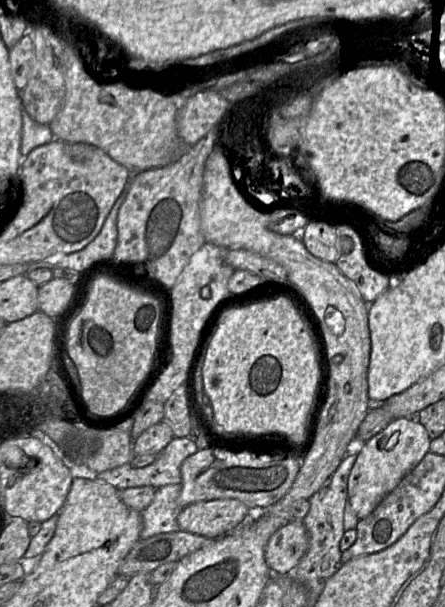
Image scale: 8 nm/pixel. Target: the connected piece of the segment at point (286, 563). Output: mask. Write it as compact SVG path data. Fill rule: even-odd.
M292 521L276 530L265 546L265 559L272 574L290 576L308 549L303 521Z

